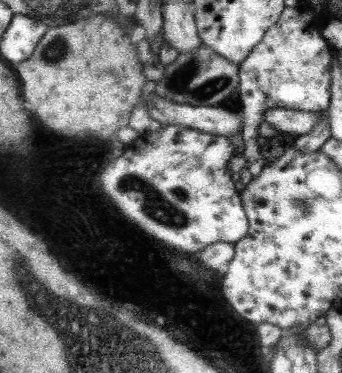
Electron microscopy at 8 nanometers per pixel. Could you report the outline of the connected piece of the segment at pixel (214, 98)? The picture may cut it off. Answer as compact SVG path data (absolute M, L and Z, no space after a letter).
M201 42L192 52L185 53L185 55L178 55L175 61L172 61L172 63L169 63L169 65L165 67L163 78L155 83L153 95L168 99L179 105L222 106L231 110L237 110L240 106L238 85L238 67L235 67L233 63L227 63L227 60L223 59L221 55L215 55L215 52L213 52L209 46Z

